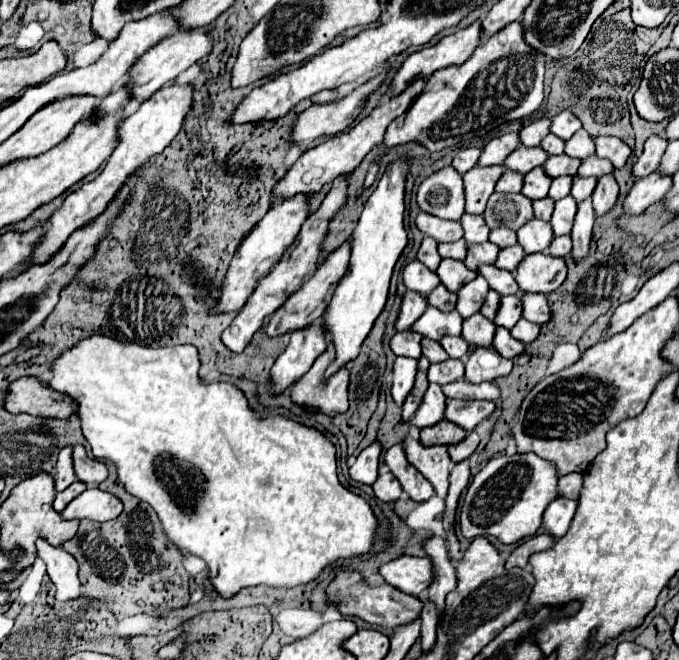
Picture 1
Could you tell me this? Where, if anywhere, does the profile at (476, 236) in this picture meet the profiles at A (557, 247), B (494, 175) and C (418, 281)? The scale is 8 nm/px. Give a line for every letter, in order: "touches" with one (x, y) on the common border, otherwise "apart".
A: apart
B: touches (473, 213)
C: apart

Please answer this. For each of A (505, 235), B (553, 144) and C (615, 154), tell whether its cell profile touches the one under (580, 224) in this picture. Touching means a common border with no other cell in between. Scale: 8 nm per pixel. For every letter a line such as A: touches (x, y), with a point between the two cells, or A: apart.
A: apart
B: apart
C: apart

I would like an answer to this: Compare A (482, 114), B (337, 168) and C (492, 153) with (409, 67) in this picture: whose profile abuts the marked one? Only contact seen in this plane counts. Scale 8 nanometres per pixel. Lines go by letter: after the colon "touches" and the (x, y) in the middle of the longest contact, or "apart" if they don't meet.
A: touches (456, 63)
B: touches (405, 86)
C: apart

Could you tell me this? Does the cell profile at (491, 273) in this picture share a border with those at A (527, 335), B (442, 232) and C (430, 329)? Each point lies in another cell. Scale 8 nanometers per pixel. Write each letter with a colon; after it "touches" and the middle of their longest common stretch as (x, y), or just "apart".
A: apart
B: apart
C: apart

